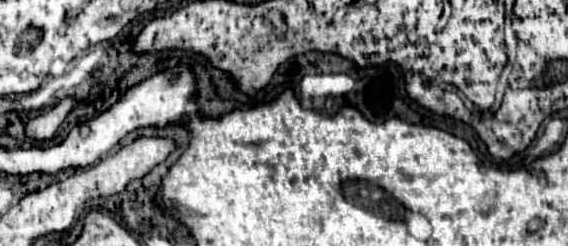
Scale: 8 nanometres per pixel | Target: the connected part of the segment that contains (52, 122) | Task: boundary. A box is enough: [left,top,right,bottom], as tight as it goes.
[26,98,78,140]

